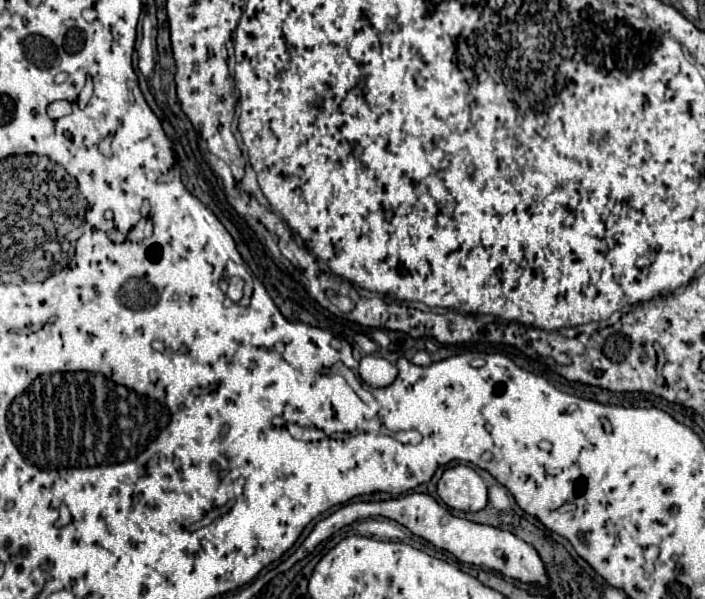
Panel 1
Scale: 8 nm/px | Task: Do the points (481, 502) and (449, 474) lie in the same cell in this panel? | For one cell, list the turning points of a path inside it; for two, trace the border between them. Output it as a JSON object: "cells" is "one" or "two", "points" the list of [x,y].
{"cells":"one","points":[[473,483]]}

